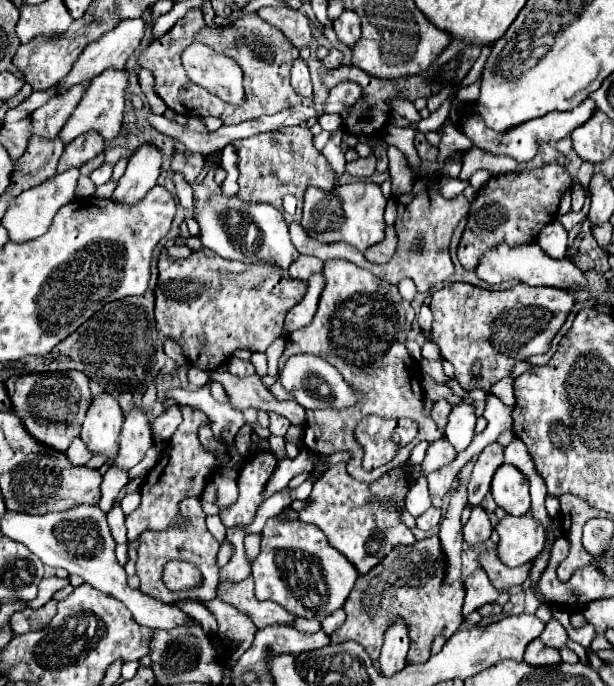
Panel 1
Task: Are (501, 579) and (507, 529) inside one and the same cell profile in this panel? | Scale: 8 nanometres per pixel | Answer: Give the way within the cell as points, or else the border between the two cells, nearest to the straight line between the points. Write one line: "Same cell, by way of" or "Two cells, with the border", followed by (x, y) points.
Two cells, with the border (497, 551), (498, 558), (506, 566), (509, 566), (510, 568), (517, 568), (518, 566), (522, 566), (522, 564), (527, 563), (532, 564)

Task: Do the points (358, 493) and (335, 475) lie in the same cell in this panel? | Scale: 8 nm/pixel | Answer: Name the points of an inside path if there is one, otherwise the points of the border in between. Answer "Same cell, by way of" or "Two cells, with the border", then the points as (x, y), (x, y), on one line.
Same cell, by way of (347, 491)

